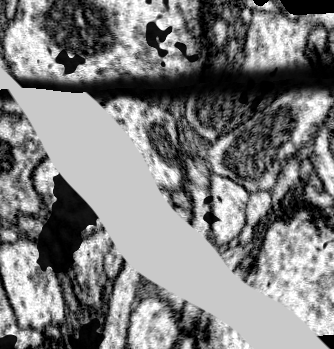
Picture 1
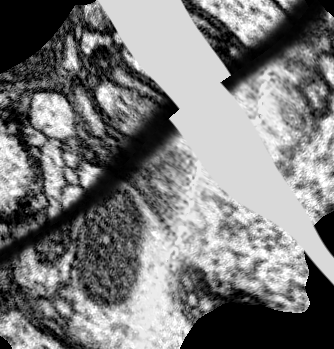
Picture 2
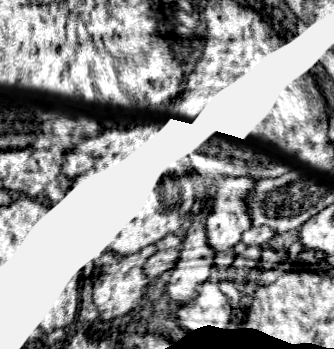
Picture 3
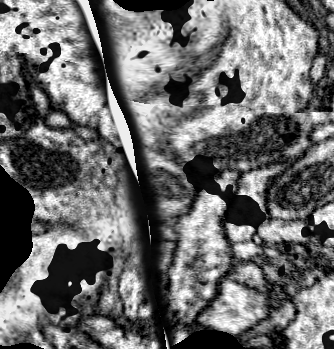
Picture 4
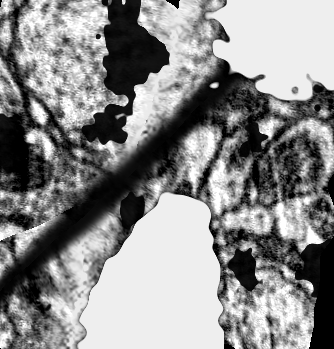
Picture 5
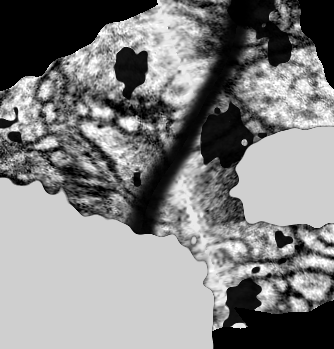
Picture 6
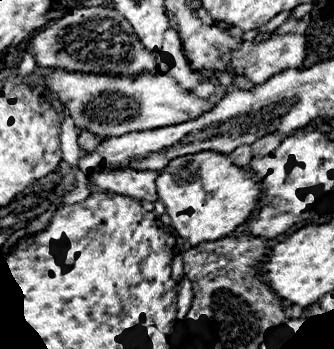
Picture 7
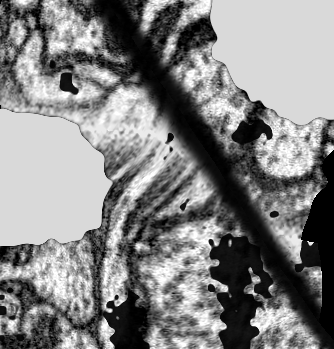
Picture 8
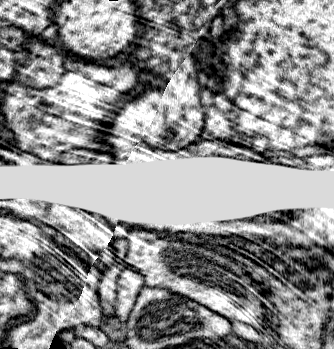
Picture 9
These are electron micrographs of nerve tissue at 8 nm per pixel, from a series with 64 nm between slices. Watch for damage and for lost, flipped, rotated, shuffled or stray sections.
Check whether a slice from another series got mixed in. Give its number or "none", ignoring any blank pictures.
6

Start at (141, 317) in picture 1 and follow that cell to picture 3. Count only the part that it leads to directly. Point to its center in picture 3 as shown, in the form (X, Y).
(206, 320)

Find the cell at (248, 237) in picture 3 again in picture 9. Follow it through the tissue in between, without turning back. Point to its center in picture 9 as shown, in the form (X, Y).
(107, 284)

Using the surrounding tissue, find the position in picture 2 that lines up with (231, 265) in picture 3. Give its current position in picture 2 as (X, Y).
(61, 165)

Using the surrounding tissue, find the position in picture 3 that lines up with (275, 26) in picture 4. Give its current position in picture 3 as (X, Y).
(253, 43)

